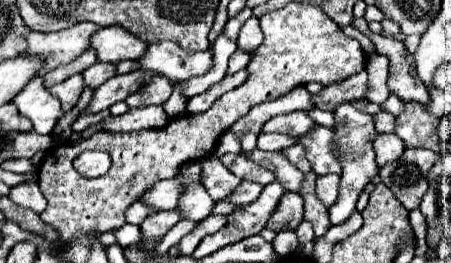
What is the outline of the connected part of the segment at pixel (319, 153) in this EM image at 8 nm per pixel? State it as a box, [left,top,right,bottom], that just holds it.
[298,126,342,176]

